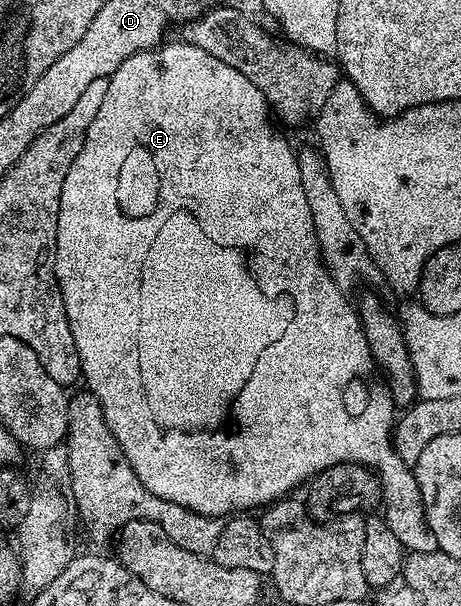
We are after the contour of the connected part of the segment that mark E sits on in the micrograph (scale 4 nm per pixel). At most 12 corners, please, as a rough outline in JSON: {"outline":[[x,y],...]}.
{"outline":[[108,77],[56,281],[138,482],[437,551],[268,100]]}

